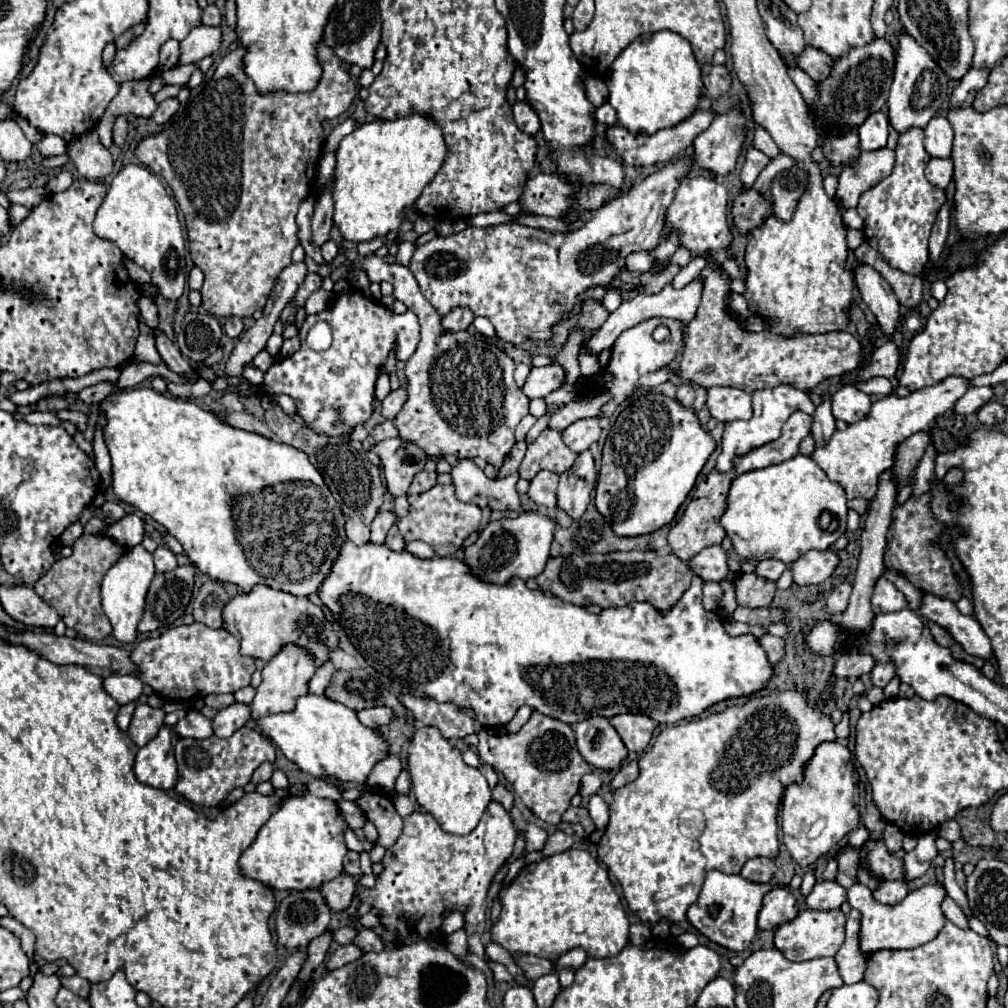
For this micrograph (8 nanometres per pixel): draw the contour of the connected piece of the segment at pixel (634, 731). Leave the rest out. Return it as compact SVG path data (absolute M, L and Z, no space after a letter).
M619 714L611 718L611 724L619 732L629 752L643 752L653 738L655 722L643 714Z

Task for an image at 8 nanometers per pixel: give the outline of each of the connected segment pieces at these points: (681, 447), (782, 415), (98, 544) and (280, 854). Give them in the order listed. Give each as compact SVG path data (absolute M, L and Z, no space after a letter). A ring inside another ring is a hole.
M645 392L639 398L635 398L615 420L605 446L603 446L603 464L595 488L595 506L599 514L609 522L611 530L617 536L643 536L651 534L667 524L673 522L679 506L689 496L691 488L695 486L697 474L705 466L707 458L715 450L715 440L701 428L697 416L693 410L683 408L677 400L671 400L661 394ZM625 490L631 492L631 500L623 506L619 502L619 496L625 494Z
M783 384L783 386L777 386L777 388L771 388L771 390L755 390L753 392L753 416L751 420L735 420L735 422L729 422L725 426L725 432L723 432L723 442L721 442L721 454L717 458L717 470L719 472L729 472L733 470L733 456L737 454L745 454L753 448L759 448L767 442L773 442L781 436L781 426L785 424L785 420L793 414L793 412L807 412L807 414L813 414L815 412L815 404L809 400L807 392L803 390L797 390L789 384Z
M83 534L75 544L73 544L73 554L69 558L57 560L49 572L37 580L35 592L57 610L61 620L65 622L67 628L73 628L79 636L87 640L103 640L105 636L111 634L111 624L101 610L101 580L105 572L123 556L125 548L113 542L107 536L89 536Z
M305 792L305 796L289 794L259 830L255 842L241 854L241 874L269 888L297 892L331 882L343 872L343 858L347 854L343 834L347 828L335 800L317 798L311 792Z

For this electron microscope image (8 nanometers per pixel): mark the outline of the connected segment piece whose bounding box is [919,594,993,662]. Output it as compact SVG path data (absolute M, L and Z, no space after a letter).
M923 594L923 606L919 608L919 614L945 628L967 654L985 662L991 660L993 652L989 636L983 632L981 624L973 616L961 614L951 600Z

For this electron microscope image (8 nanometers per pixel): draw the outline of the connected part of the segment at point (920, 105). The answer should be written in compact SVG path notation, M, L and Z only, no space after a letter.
M907 34L899 36L897 46L897 64L895 64L895 78L891 86L891 94L887 100L889 106L889 124L905 134L905 130L917 126L925 128L927 122L937 114L937 110L943 106L947 96L947 78L943 70L929 58L929 54Z

